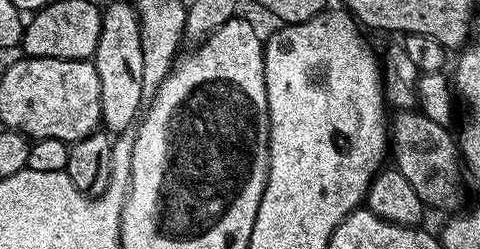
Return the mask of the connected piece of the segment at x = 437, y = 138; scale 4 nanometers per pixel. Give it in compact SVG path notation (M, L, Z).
M401 110L390 122L390 158L394 161L394 169L402 172L406 180L410 180L414 192L423 200L425 207L437 206L440 210L455 211L460 202L460 170L462 174L462 159L460 148L453 131L442 124L434 124L430 116L419 113L416 110Z

